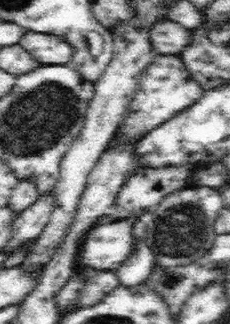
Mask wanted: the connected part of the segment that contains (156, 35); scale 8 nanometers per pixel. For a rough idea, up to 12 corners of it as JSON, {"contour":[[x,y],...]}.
{"contour":[[171,19],[151,29],[161,54],[180,55],[195,43],[188,27]]}

